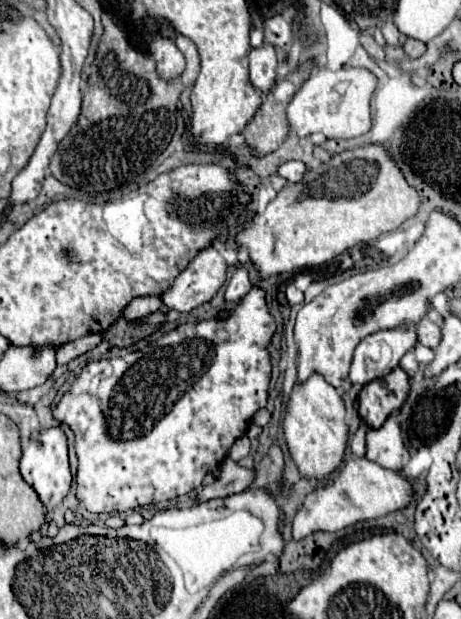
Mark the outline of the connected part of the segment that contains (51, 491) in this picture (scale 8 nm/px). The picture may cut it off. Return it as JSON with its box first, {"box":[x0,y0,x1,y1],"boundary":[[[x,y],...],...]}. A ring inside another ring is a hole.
{"box":[20,427,72,509],"boundary":[[[60,427],[46,429],[36,439],[30,441],[30,445],[24,449],[22,459],[20,459],[20,473],[22,473],[24,481],[30,483],[32,489],[38,493],[44,509],[52,509],[62,503],[62,499],[66,497],[66,493],[70,489],[72,475],[70,475],[70,467],[68,467],[68,443],[66,443],[66,435],[62,433]]]}

